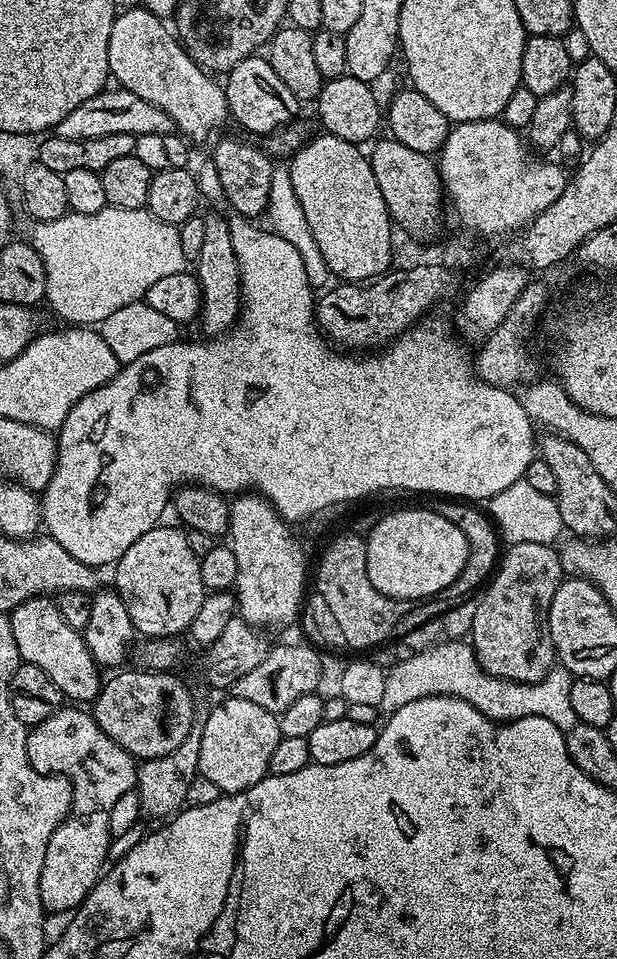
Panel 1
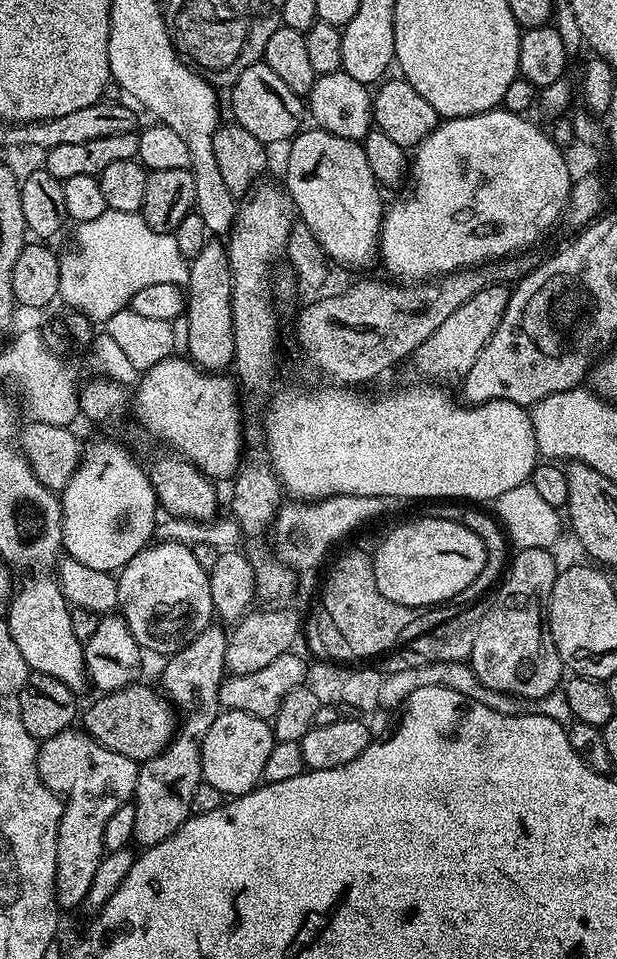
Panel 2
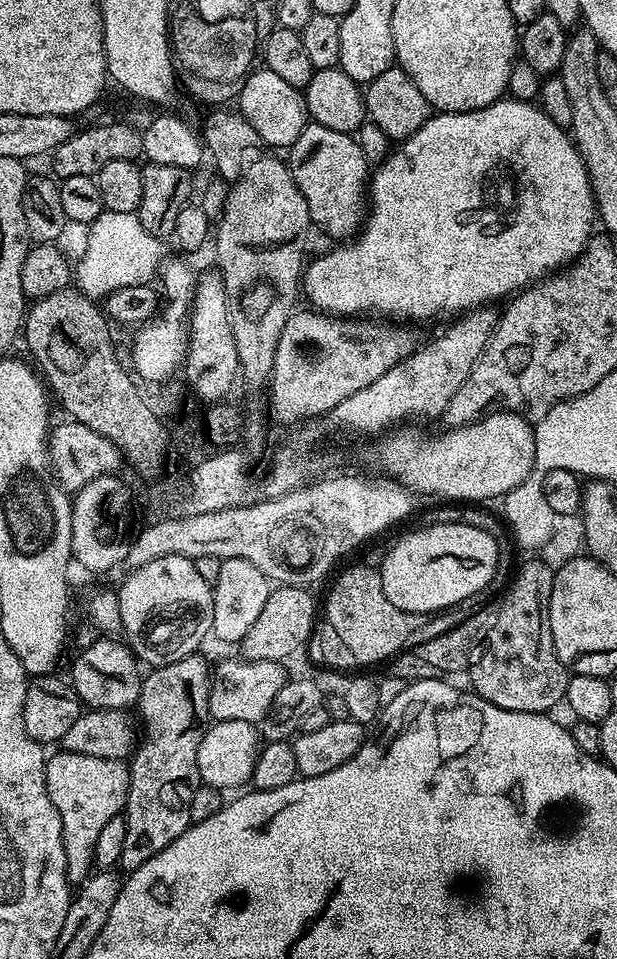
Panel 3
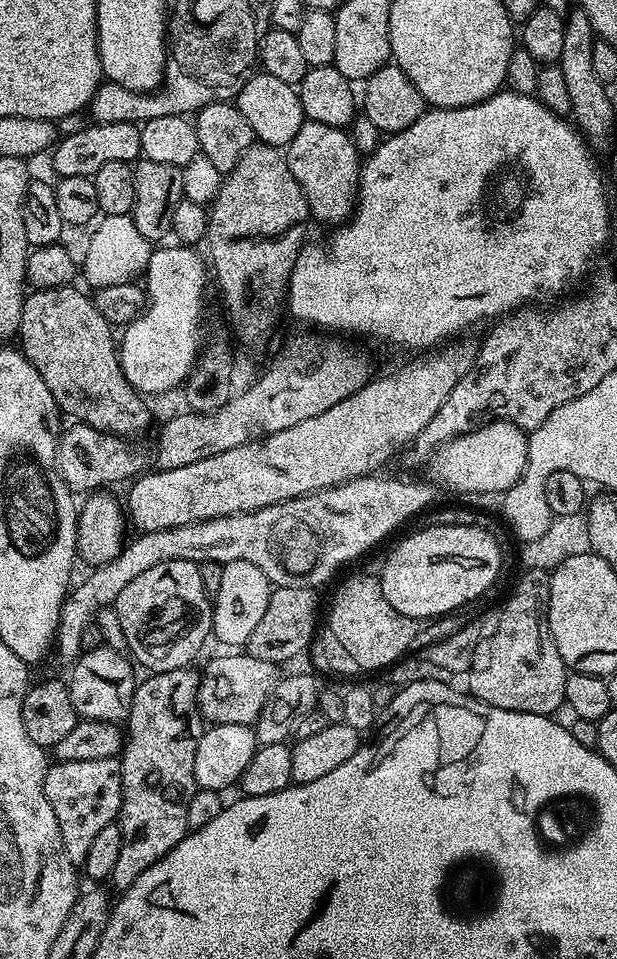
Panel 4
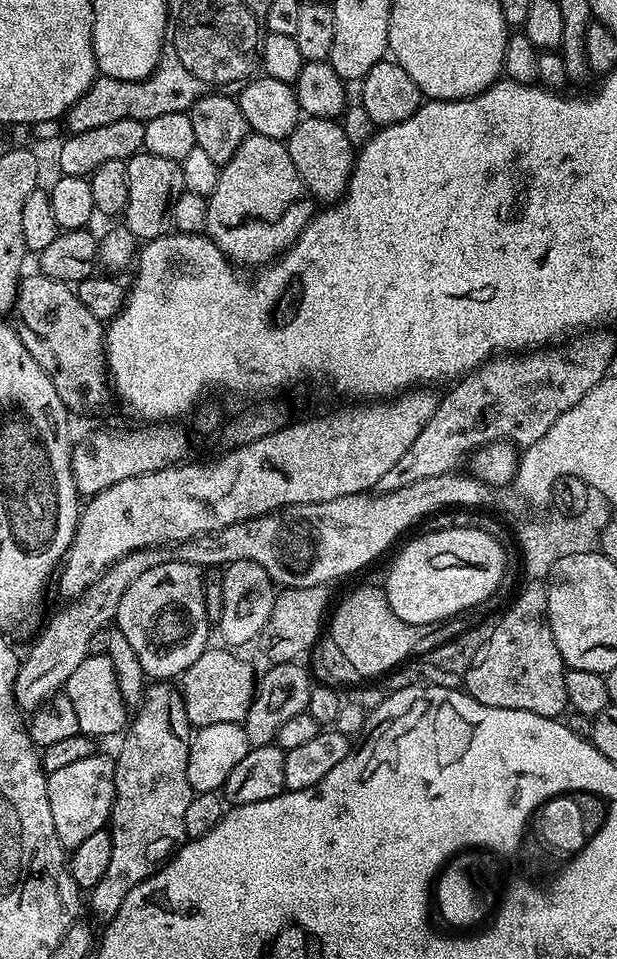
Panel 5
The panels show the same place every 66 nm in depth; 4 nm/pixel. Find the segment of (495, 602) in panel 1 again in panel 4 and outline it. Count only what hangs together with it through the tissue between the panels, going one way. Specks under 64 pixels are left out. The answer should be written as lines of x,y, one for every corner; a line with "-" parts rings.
529,568
524,574
513,586
508,601
500,608
498,630
484,640
473,656
472,667
466,673
467,691
492,708
552,716
559,710
560,704
562,708
565,703
566,678
570,670
562,662
562,654
558,654
558,646
550,634
550,575
547,571
536,568

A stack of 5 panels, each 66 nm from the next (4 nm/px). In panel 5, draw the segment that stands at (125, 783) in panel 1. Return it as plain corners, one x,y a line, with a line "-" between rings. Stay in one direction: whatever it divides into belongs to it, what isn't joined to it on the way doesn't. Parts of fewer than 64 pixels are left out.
93,754
79,759
70,766
47,773
50,814
54,814
54,834
66,850
82,846
82,841
90,838
97,830
109,823
114,802
114,770
116,761
111,755

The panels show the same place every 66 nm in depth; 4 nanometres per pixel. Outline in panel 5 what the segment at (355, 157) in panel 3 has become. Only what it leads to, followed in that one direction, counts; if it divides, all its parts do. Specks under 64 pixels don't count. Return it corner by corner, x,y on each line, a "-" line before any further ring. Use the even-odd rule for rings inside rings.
309,116
301,119
286,141
298,174
317,201
335,202
343,196
354,163
354,145
346,138
343,123
-
320,199
320,200
319,200

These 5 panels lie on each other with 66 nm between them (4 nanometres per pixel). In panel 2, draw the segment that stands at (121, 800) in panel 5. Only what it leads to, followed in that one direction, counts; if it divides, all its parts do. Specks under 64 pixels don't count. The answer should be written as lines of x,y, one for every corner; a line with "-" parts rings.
216,622
209,624
208,628
202,630
202,634
198,634
192,639
182,651
173,652
171,656
167,657
165,664
168,665
165,666
164,673
160,676
160,684
164,687
160,687
163,695
171,701
180,717
175,736
169,744
157,756
140,764
134,797
136,813
134,814
132,839
137,845
140,843
141,849
152,848
158,842
170,838
170,834
174,834
174,830
178,830
188,820
189,816
193,815
194,790
198,790
198,786
202,782
202,742
206,738
206,730
210,730
214,718
222,711
220,682
226,676
224,655
226,654
229,633
223,632
219,626
221,627

